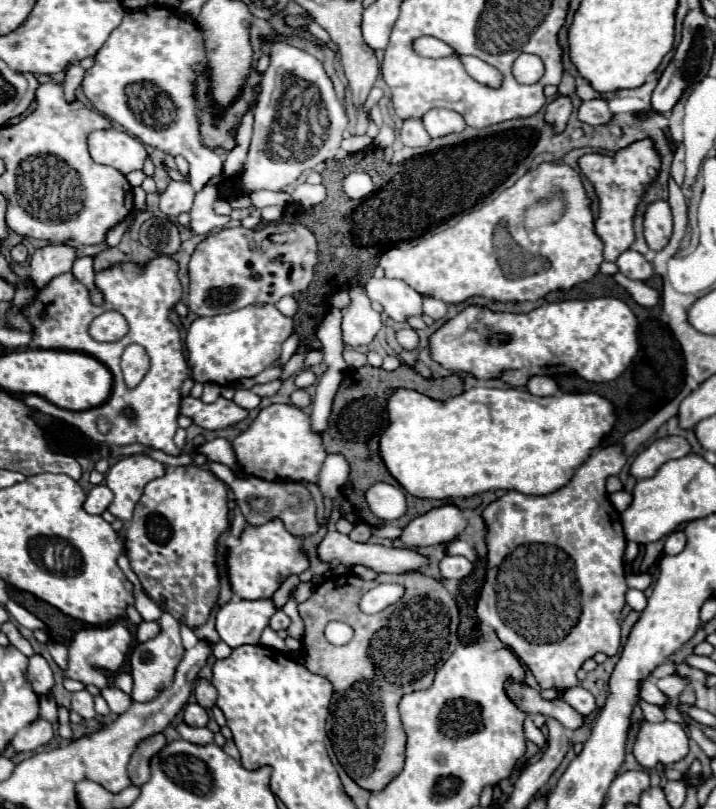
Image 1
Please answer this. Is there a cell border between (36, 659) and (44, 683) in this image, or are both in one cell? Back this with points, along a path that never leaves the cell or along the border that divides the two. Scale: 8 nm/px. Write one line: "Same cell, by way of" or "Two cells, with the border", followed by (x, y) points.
Same cell, by way of (45, 671)

